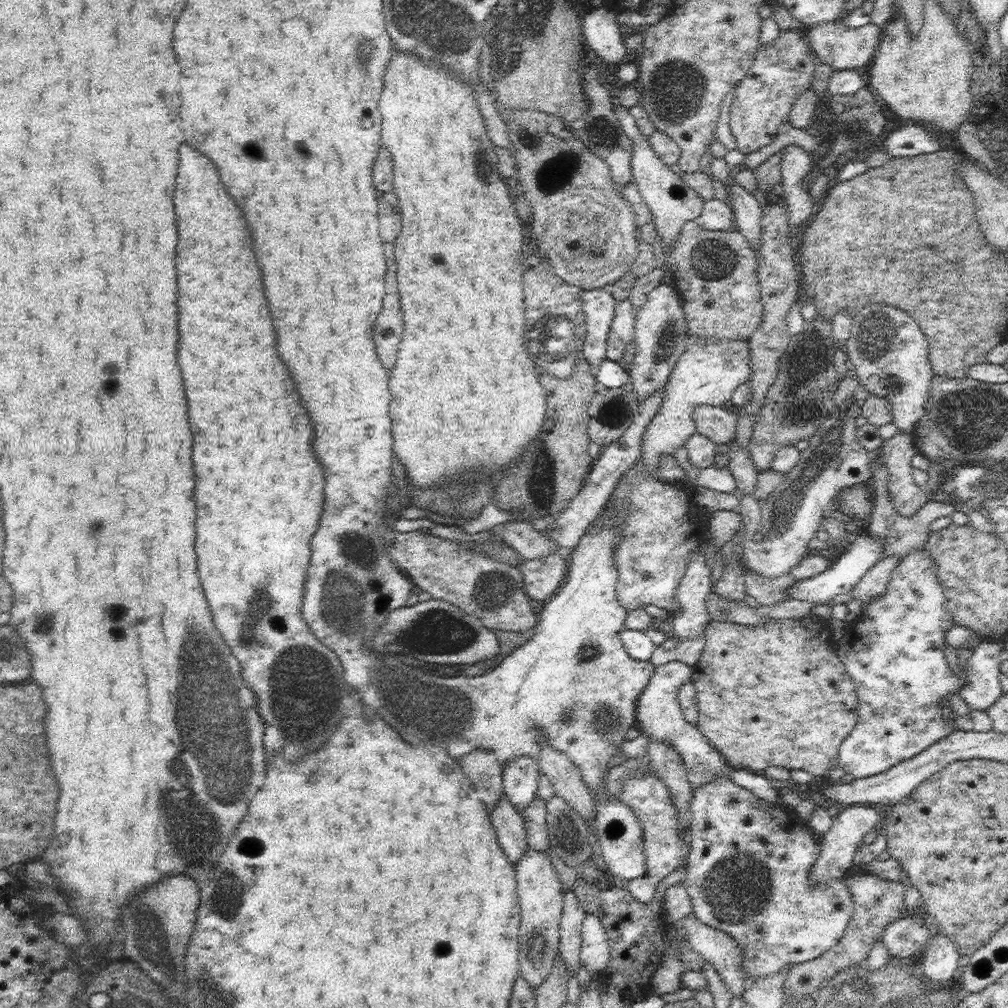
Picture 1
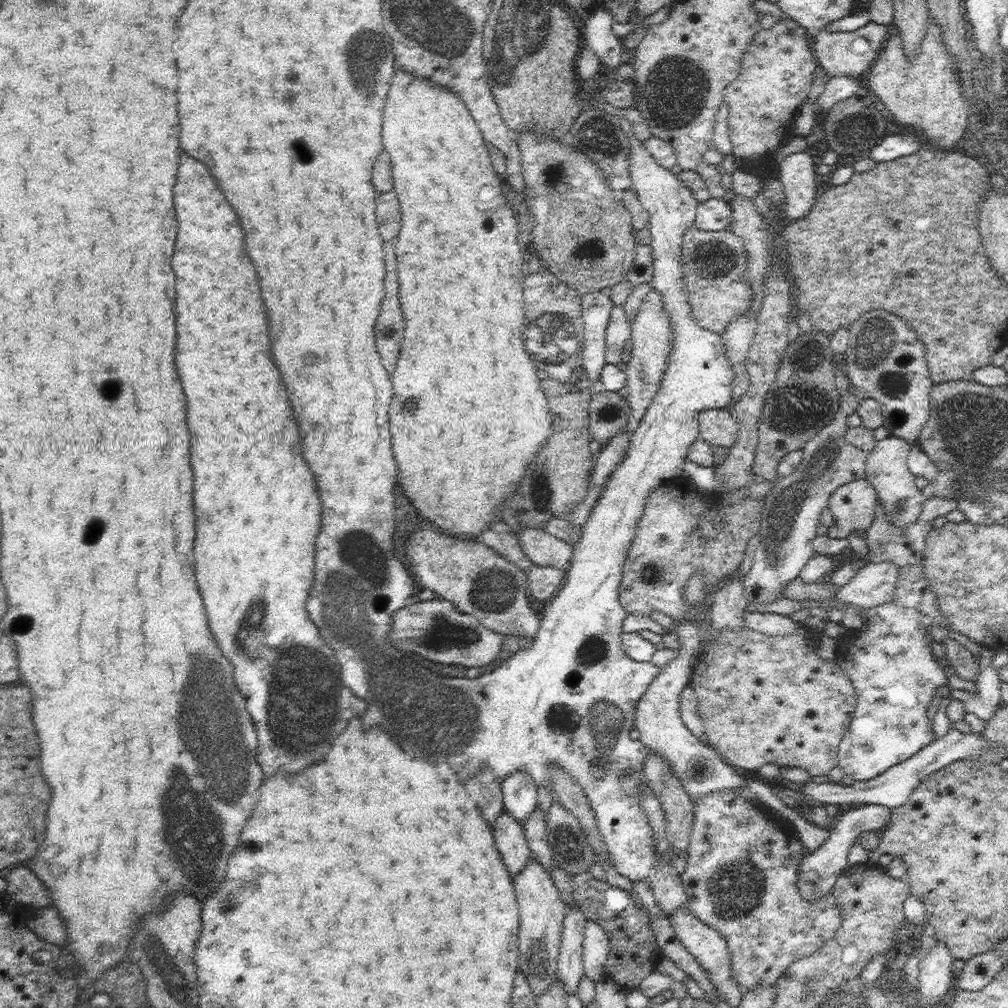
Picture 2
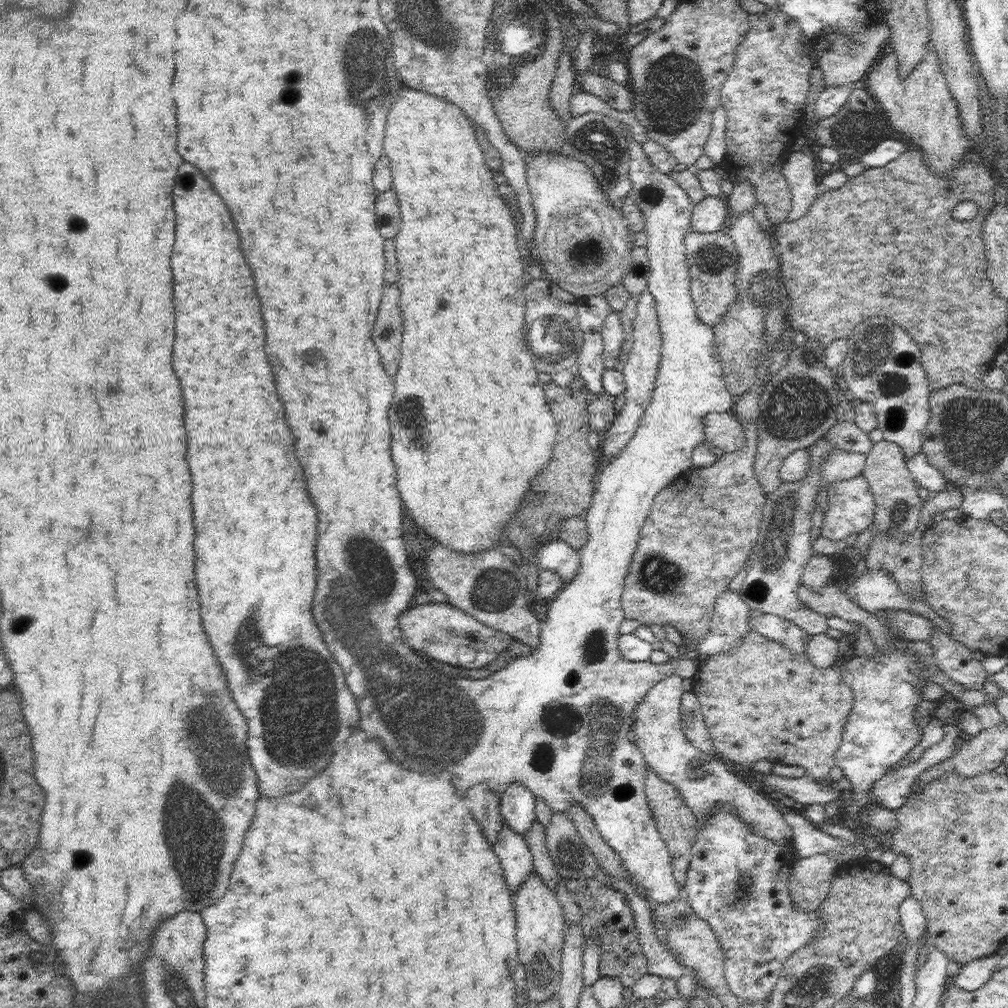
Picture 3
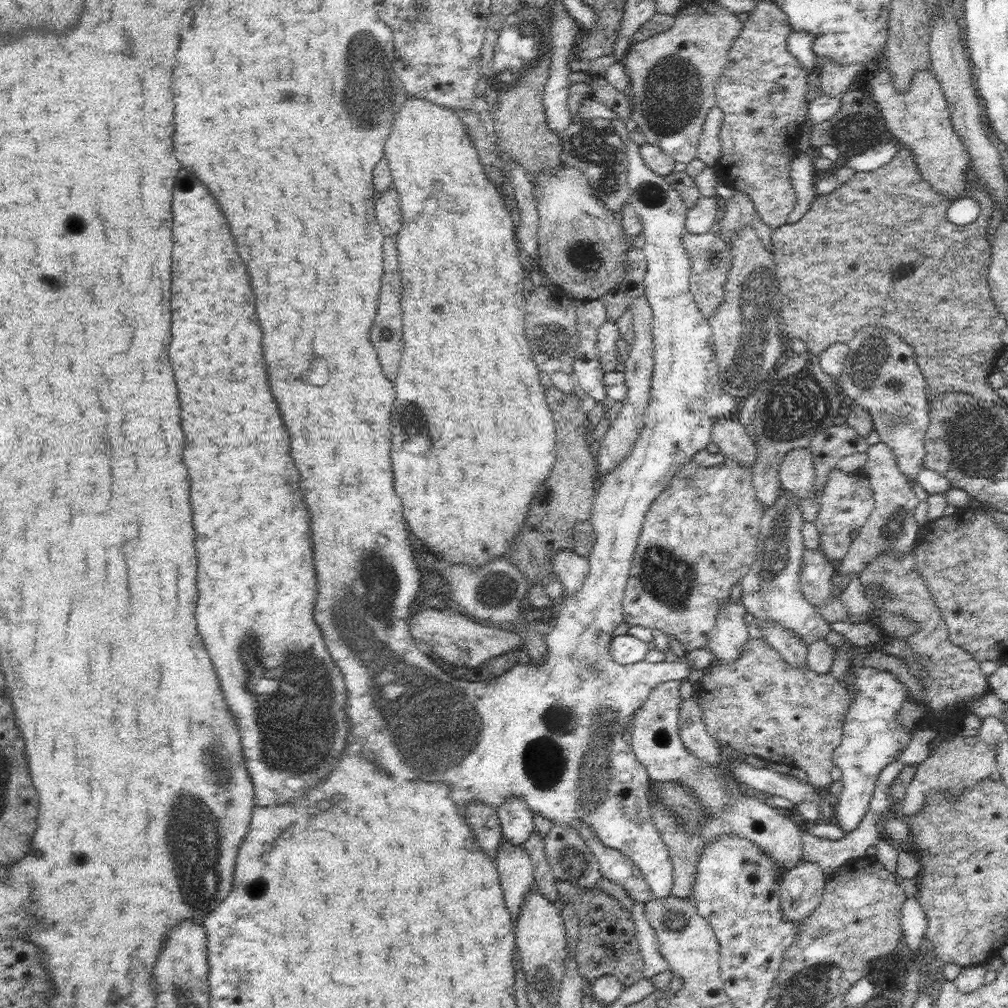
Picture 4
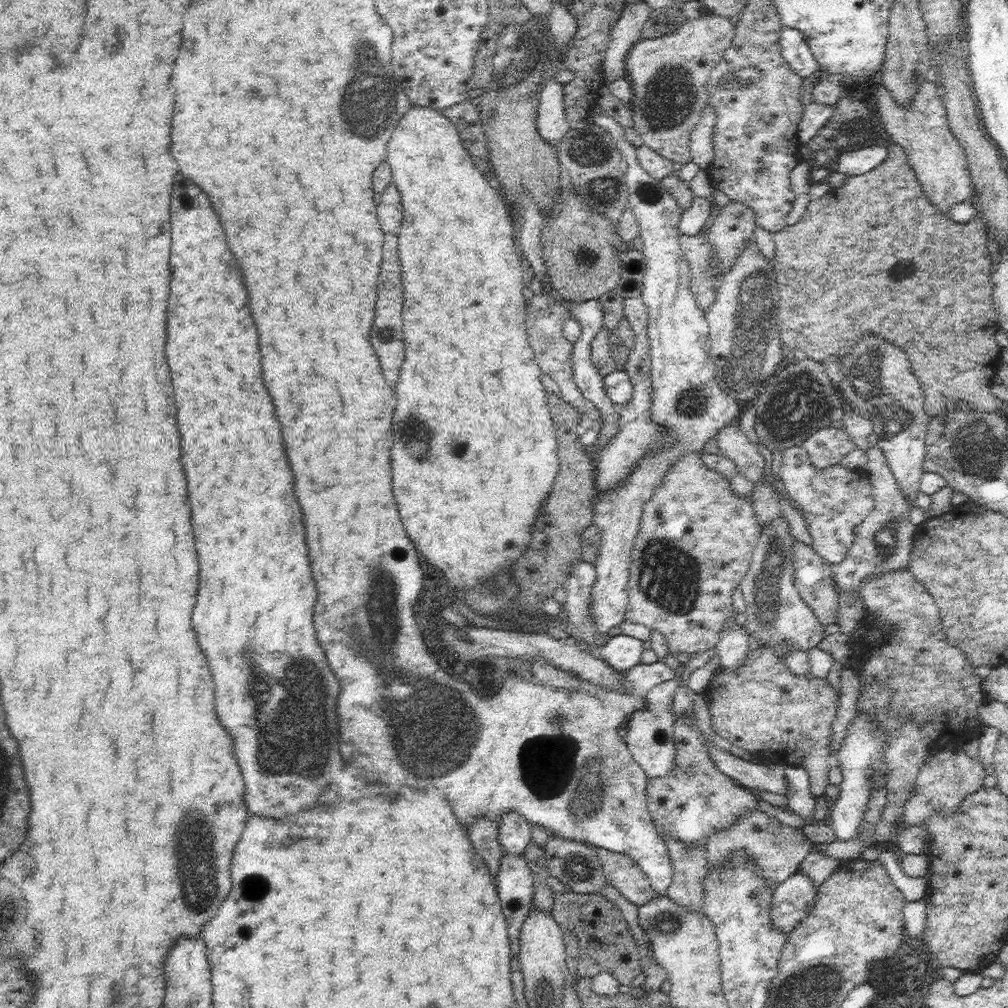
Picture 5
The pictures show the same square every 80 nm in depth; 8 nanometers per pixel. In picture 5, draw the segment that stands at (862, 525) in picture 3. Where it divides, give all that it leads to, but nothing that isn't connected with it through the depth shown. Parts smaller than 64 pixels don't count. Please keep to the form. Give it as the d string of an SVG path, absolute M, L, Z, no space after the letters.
M801 445L783 450L779 479L787 495L804 513L804 522L810 536L811 547L832 566L842 562L855 539L856 529L870 514L874 506L872 485L866 470L847 469L840 463L817 469L809 459L808 451Z

